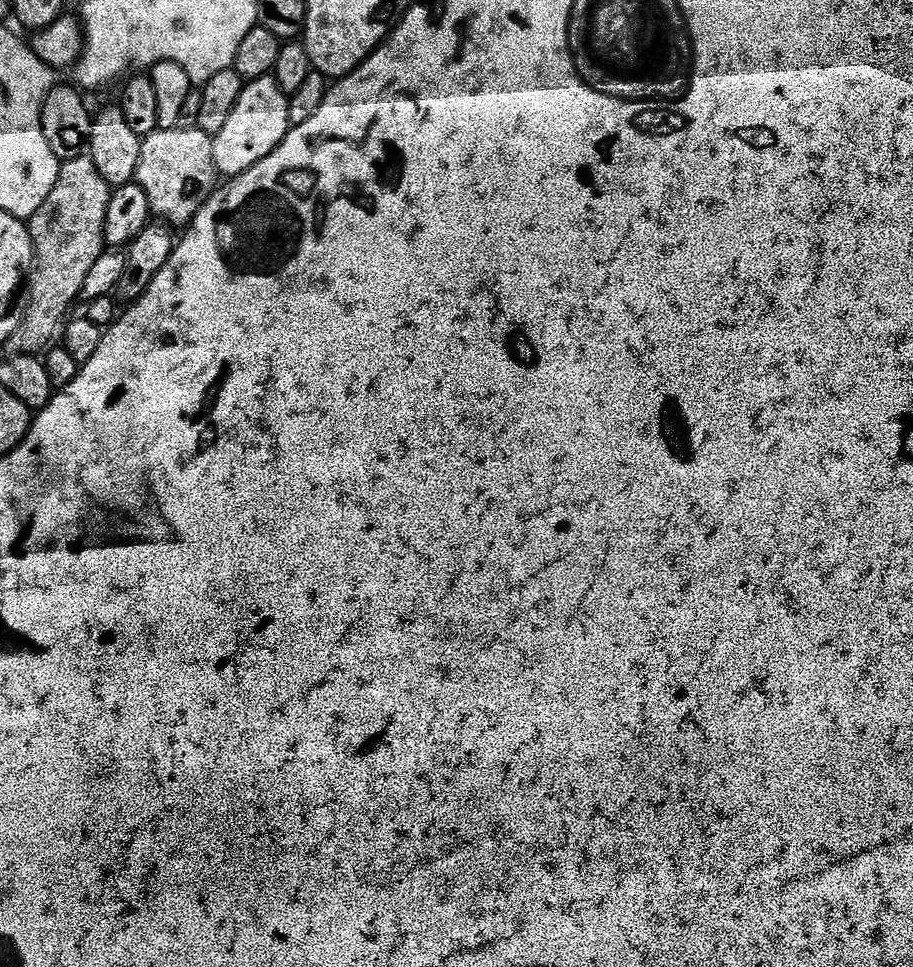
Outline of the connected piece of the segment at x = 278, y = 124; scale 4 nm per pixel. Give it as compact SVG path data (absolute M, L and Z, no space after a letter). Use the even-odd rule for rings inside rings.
M275 79L247 81L240 98L242 102L234 106L226 126L222 126L212 141L217 173L226 178L240 176L262 158L268 157L281 144L292 126L289 122L288 96L280 91Z

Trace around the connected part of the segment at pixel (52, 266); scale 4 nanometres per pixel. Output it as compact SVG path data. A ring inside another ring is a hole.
M91 155L61 163L58 182L54 182L50 198L46 198L27 221L34 263L26 284L24 317L6 345L9 353L36 356L55 341L52 340L55 336L57 339L72 303L84 295L86 278L94 262L98 262L106 250L106 212L110 210L113 191L112 185L102 178L98 166L94 166Z

